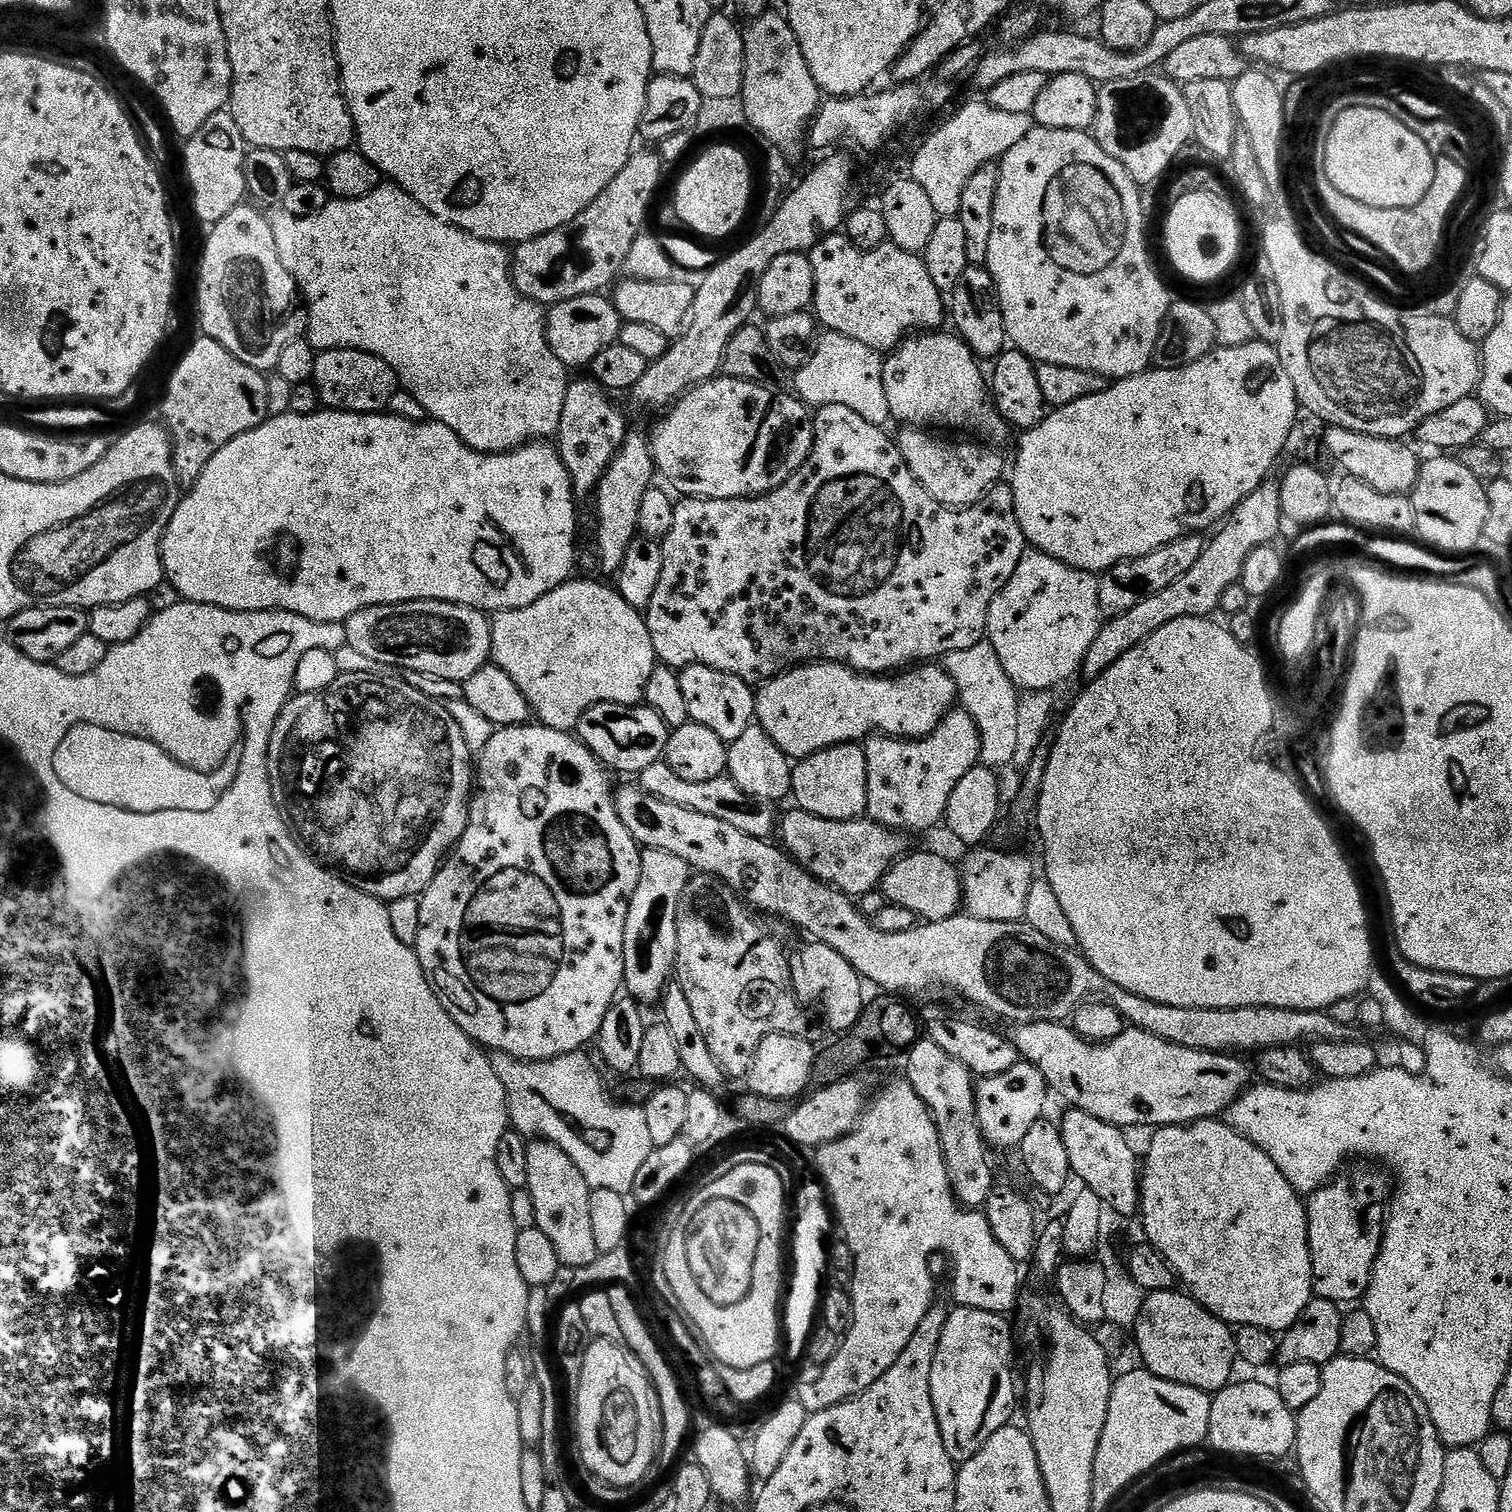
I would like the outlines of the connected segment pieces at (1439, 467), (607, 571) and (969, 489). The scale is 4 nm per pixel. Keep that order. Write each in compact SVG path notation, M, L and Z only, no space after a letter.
M1436 454L1433 460L1425 459L1420 466L1416 485L1410 493L1414 502L1414 518L1416 519L1415 535L1425 545L1439 550L1444 554L1468 554L1476 543L1484 540L1484 527L1488 513L1488 490L1485 481L1474 478L1473 472L1462 466L1459 458L1448 454Z
M636 430L629 431L616 456L610 462L600 484L596 487L596 568L601 577L615 577L624 564L626 546L638 534L638 509L642 506L642 494L653 487L654 465L649 437Z
M908 426L903 429L904 433L898 436L900 445L900 453L906 462L906 466L910 470L910 474L914 474L914 478L918 478L918 482L926 490L926 494L930 494L930 498L934 498L946 508L970 508L979 505L983 501L985 494L993 488L994 485L1001 483L1003 474L1006 472L1006 464L1004 468L1004 460L999 456L997 449L992 446L980 444L959 444L956 440L939 440L938 437L932 436L931 431L921 430L915 426Z

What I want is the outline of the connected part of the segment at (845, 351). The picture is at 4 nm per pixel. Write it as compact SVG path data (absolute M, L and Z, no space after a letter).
M825 331L823 335L815 341L807 359L795 369L795 391L799 399L816 410L831 404L850 406L850 410L862 414L866 422L887 425L890 417L886 406L886 390L882 386L884 360L881 353L870 350L870 346L862 346L862 342L854 342L854 338L846 338L837 332Z

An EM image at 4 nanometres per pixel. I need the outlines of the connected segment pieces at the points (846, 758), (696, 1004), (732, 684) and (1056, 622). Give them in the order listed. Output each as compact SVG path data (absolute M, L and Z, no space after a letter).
M859 743L839 744L822 750L813 756L805 756L792 769L791 799L797 800L799 811L809 812L827 820L858 820L867 813L868 795L866 794L866 754Z
M693 875L678 902L678 950L674 980L690 1002L690 1011L694 1013L702 1038L706 1038L710 1054L714 1054L714 1062L718 1062L728 1078L747 1077L762 1038L770 1034L804 1036L808 1028L808 1016L792 988L789 953L780 949L779 942L755 918L749 905L718 876Z
M701 664L679 669L679 673L691 723L714 730L714 734L718 734L718 738L722 738L727 745L742 738L743 732L753 727L756 715L756 692L753 685L734 674L726 674L722 670L714 670Z
M1025 551L1018 562L1018 570L1010 574L1010 582L1006 582L994 602L990 602L986 633L986 639L993 644L1002 662L1002 669L1021 693L1056 690L1059 684L1066 683L1075 672L1077 675L1083 669L1086 654L1102 627L1099 585L1100 581L1093 573L1066 566L1066 562L1058 562L1058 558L1050 558L1045 552Z

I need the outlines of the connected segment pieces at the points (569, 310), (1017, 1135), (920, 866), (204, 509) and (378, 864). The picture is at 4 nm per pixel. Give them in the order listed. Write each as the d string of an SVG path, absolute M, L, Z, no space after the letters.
M586 294L578 298L563 300L551 305L547 309L544 325L546 326L546 338L550 350L562 361L564 367L569 370L575 368L587 369L606 346L617 343L620 339L621 319L615 303L607 300L604 294Z
M1021 1062L1010 1066L1006 1074L983 1077L976 1085L976 1113L984 1142L989 1149L1019 1149L1022 1138L1026 1138L1030 1126L1045 1115L1044 1103L1050 1097L1048 1083L1035 1066Z
M911 852L895 860L884 876L882 891L885 901L910 910L924 922L957 915L964 903L961 869L936 852Z
M321 410L309 416L291 414L273 416L254 430L234 438L234 442L222 446L222 450L218 450L218 454L214 454L214 458L210 458L206 470L202 470L202 478L198 478L198 482L191 485L189 492L192 493L189 496L187 493L176 505L172 520L168 523L168 529L164 531L164 538L160 542L160 559L164 565L165 577L174 586L174 590L178 590L181 601L190 604L209 604L235 612L275 612L279 610L298 614L302 618L310 618L314 622L334 622L335 624L348 621L351 616L358 614L358 610L363 608L373 608L379 604L405 604L415 600L441 600L447 604L461 604L467 608L476 608L485 614L495 614L522 606L530 606L530 602L538 602L538 598L542 598L542 594L550 594L550 590L573 579L575 573L572 571L576 568L576 507L578 507L578 501L573 493L572 479L566 466L562 466L560 455L548 442L529 442L522 445L521 448L513 448L511 452L475 452L462 442L462 438L458 438L458 434L454 434L454 430L450 430L450 426L439 424L437 420L431 418L420 422L410 422L401 416L378 412L333 412L331 410Z
M383 671L341 674L326 690L314 694L301 692L293 695L272 731L268 747L268 773L276 805L280 807L293 836L303 845L308 855L317 864L335 872L358 890L370 894L376 900L387 902L423 894L442 861L462 838L468 825L468 806L474 791L474 764L473 761L468 761L470 753L466 738L462 738L462 730L458 730L458 722L450 718L441 701L422 694L422 690L410 686L399 675L383 676L380 672Z

